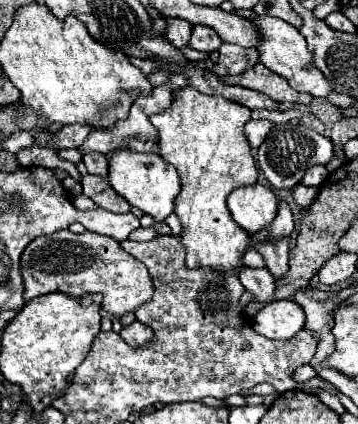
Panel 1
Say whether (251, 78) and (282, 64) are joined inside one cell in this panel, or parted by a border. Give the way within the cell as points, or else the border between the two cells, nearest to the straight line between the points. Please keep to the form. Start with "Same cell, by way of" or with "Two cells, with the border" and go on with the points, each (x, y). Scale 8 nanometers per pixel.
Two cells, with the border (259, 62), (274, 71), (274, 73), (284, 77), (286, 81), (289, 81), (292, 89), (300, 93), (309, 93), (313, 98)

